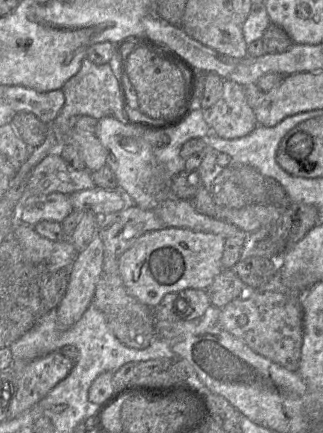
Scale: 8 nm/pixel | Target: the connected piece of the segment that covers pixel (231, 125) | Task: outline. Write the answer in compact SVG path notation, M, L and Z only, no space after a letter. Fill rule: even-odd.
M224 80L221 98L203 110L211 132L224 139L248 135L257 125L255 114L247 102L245 86Z

